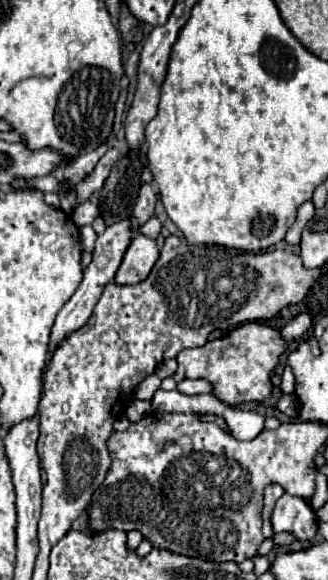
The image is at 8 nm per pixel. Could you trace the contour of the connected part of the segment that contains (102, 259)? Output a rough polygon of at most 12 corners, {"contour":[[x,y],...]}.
{"contour":[[130,220],[98,236],[92,262],[56,316],[50,354],[90,320],[132,238]]}

